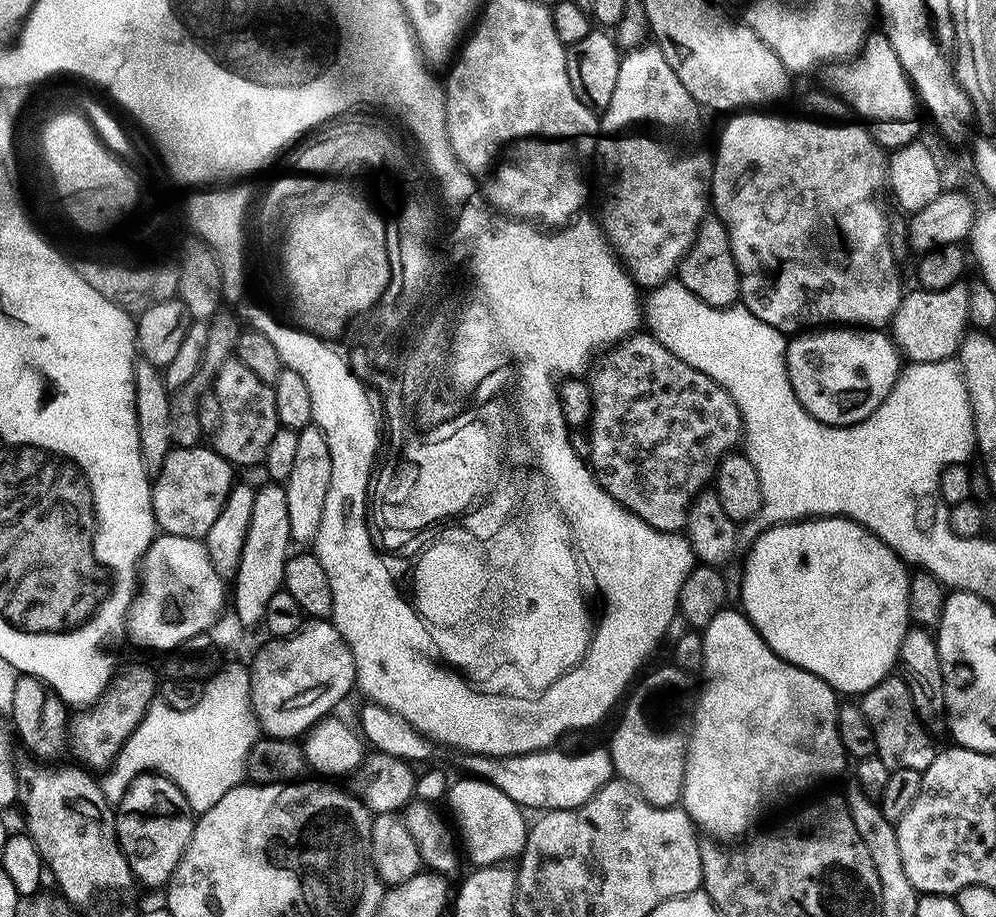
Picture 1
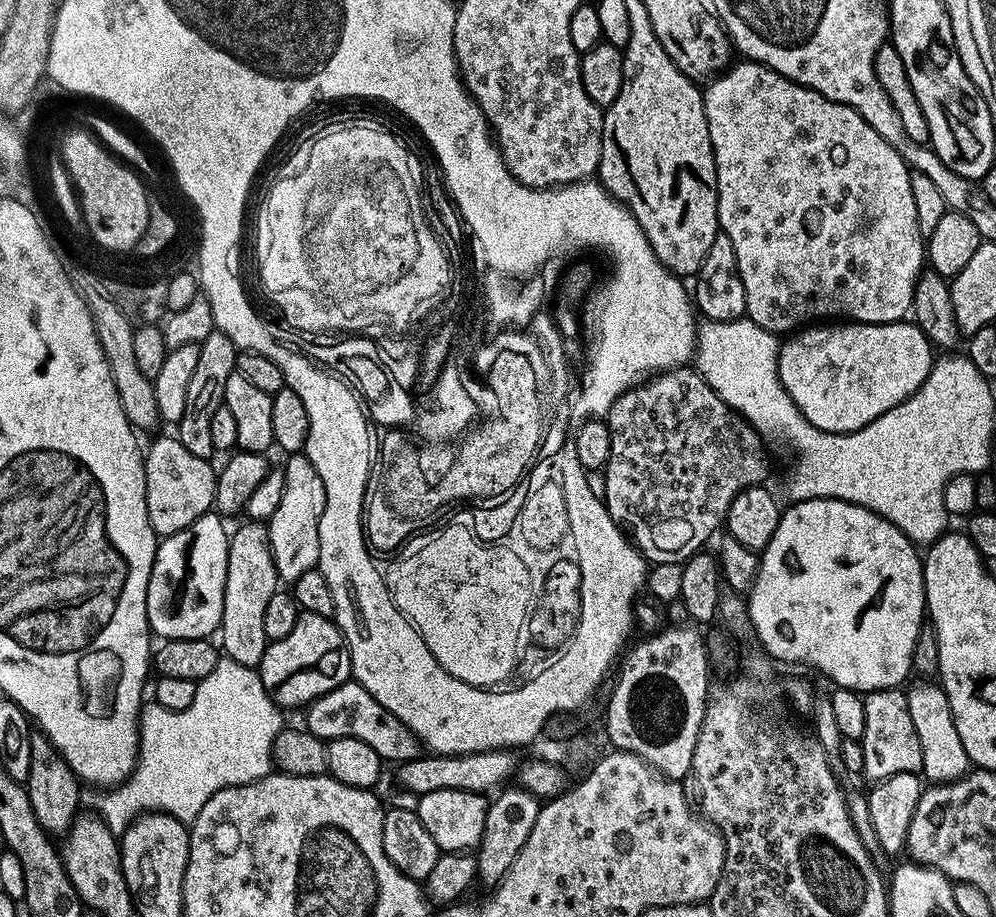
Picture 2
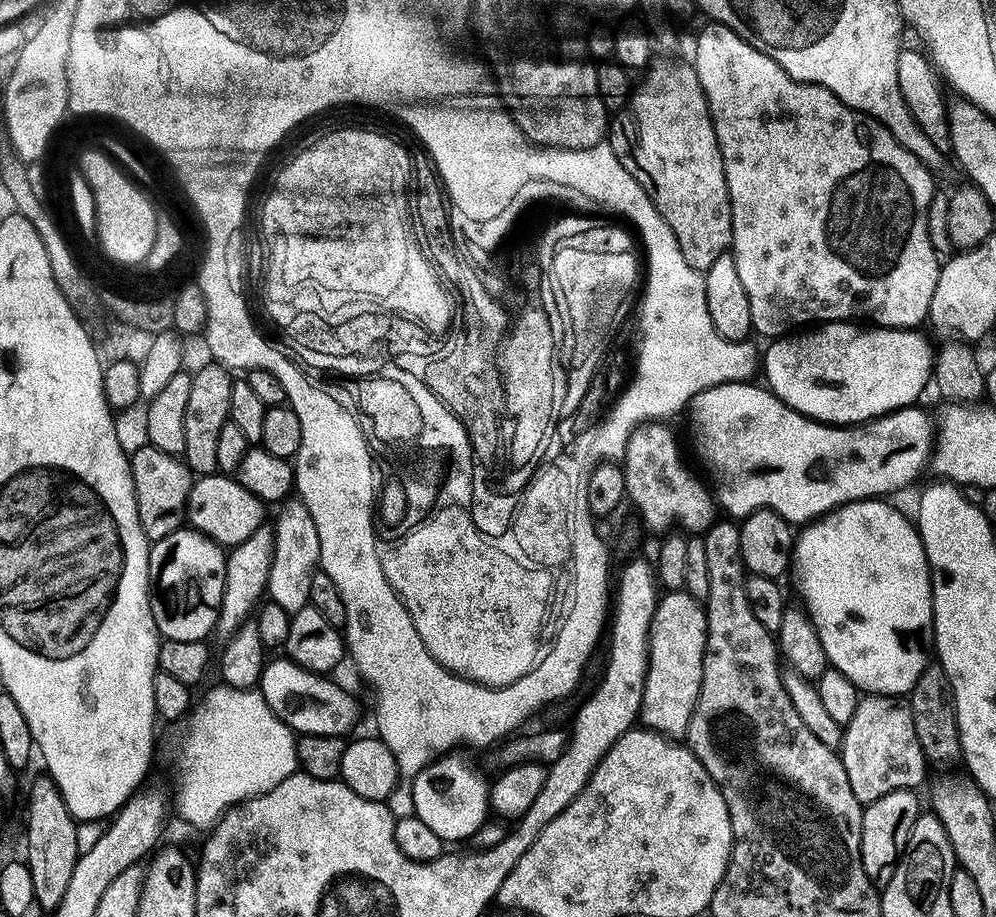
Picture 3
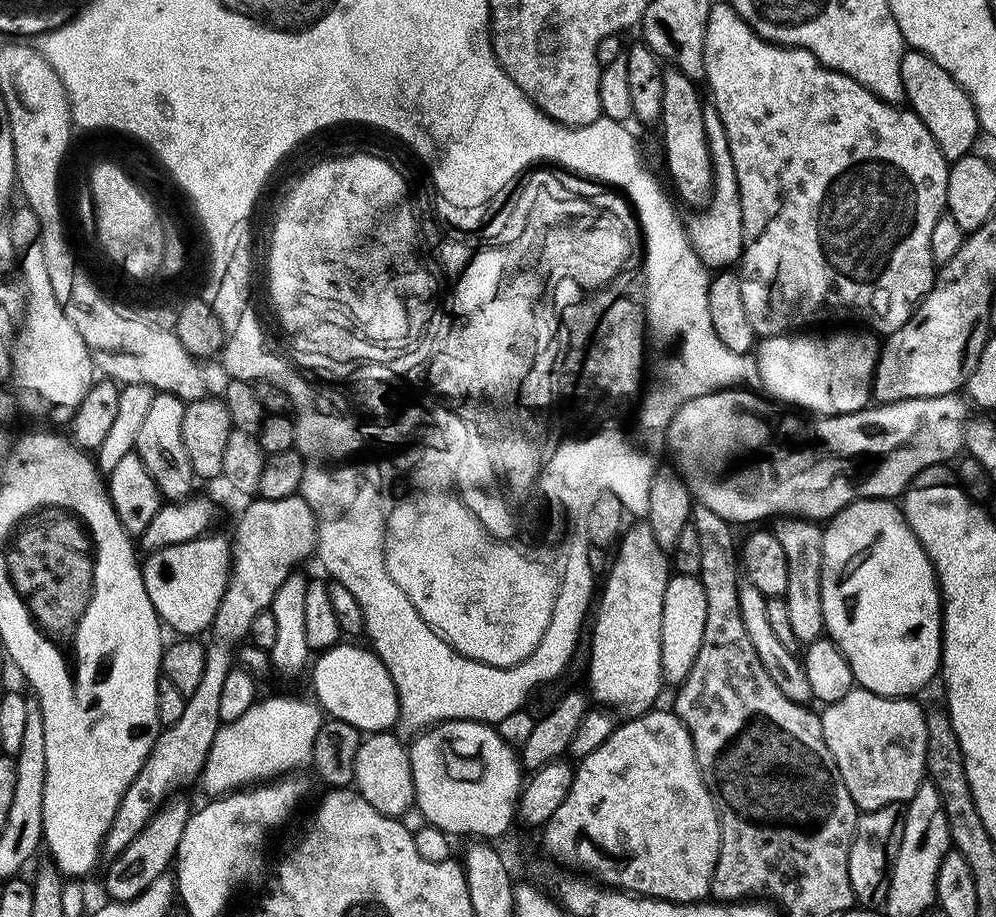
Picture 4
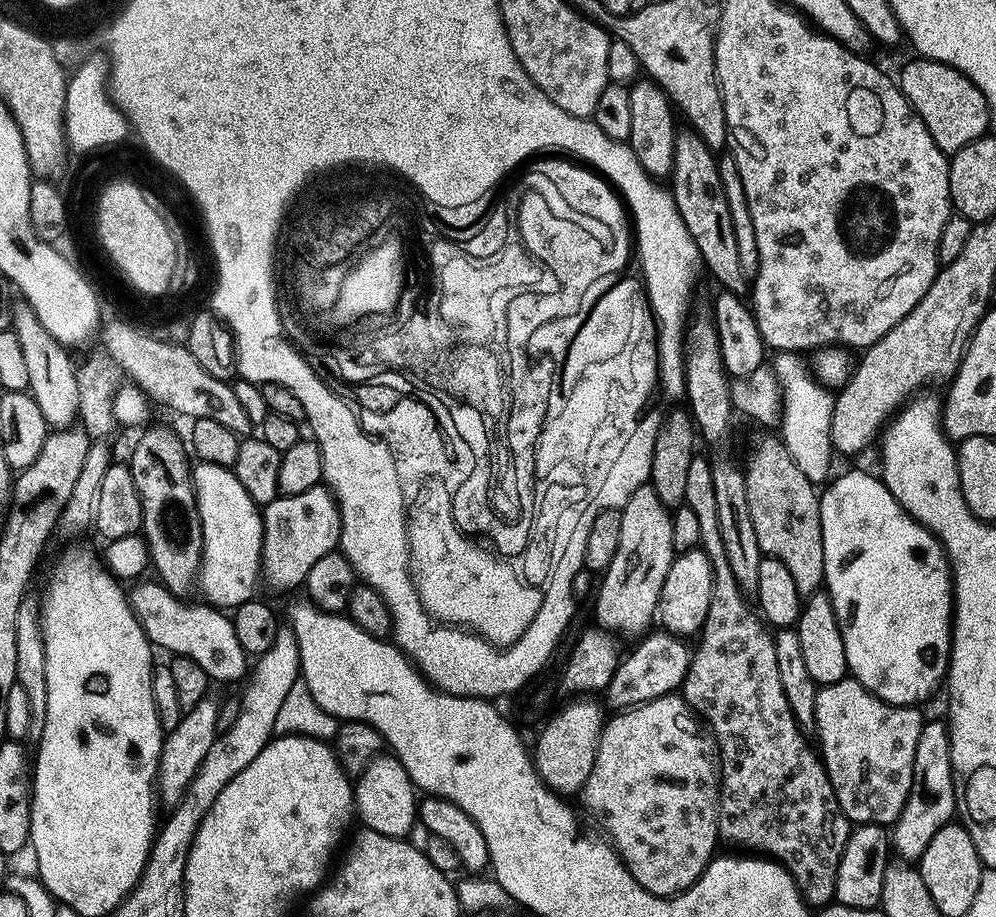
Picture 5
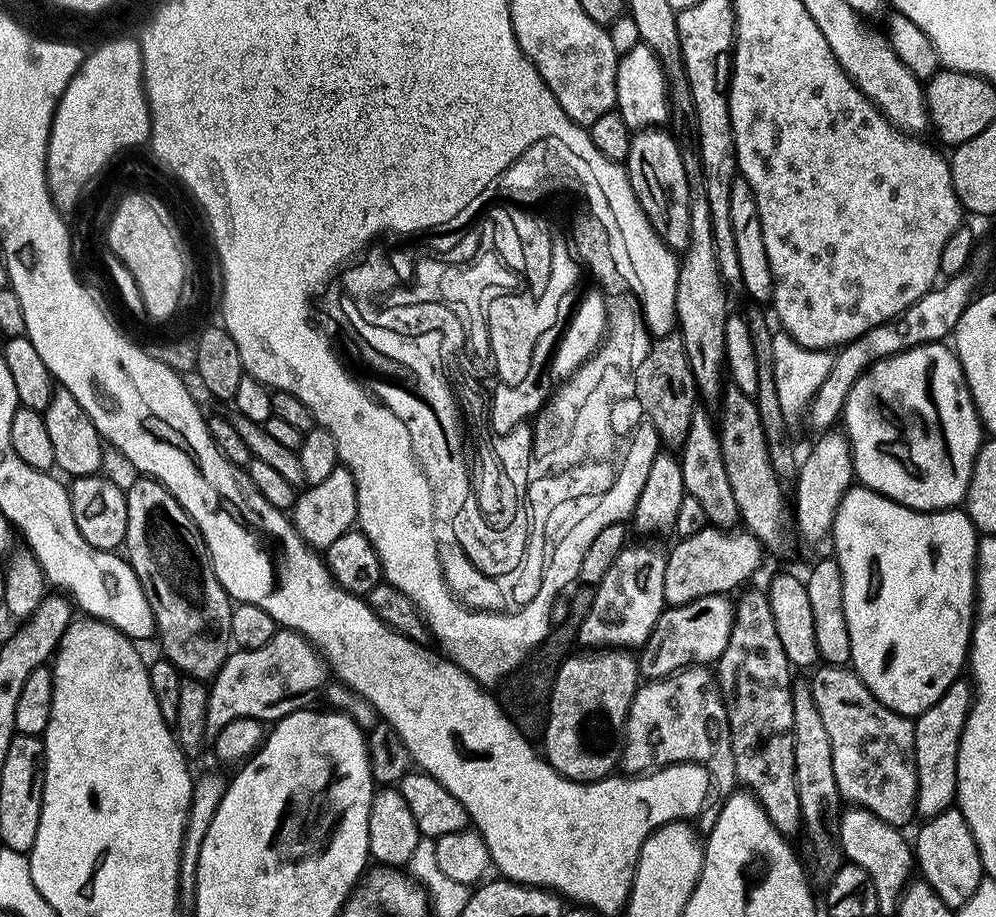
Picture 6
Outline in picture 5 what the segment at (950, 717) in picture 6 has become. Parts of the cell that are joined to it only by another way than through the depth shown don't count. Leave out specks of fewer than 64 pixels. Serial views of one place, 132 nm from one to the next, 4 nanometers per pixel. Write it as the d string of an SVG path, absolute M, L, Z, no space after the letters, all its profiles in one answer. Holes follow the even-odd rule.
M929 719L922 734L918 734L918 750L914 750L914 778L912 789L906 798L906 806L890 832L890 844L901 861L916 862L930 846L930 838L942 830L942 826L953 823L957 815L956 787L950 762L950 738L948 725L943 719Z

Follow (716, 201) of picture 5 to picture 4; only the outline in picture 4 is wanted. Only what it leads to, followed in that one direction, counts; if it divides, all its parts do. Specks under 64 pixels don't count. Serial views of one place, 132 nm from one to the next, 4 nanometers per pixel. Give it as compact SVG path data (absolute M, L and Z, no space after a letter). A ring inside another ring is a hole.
M667 67L662 73L662 144L670 178L676 190L675 195L694 210L700 210L711 203L715 189L712 170L712 156L709 154L705 134L704 102L701 102L695 81L676 68Z

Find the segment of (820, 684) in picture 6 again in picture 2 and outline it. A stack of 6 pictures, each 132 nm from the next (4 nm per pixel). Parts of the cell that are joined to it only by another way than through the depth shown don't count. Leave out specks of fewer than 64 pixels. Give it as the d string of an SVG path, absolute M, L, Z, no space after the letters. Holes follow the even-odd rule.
M883 688L864 696L866 706L866 730L859 746L864 755L863 779L879 782L894 774L919 773L923 766L922 745L914 730L907 705L907 691L900 688Z

